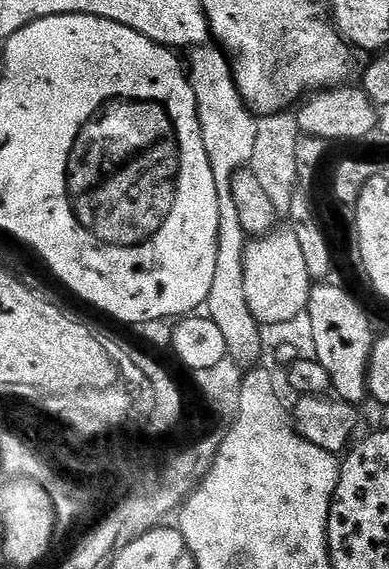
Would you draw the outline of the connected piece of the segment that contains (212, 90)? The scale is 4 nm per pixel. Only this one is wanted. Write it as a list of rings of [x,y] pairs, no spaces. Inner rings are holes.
[[[204,45],[190,52],[189,78],[197,97],[197,117],[205,141],[205,151],[213,169],[213,177],[219,194],[219,232],[217,233],[217,270],[213,273],[213,285],[207,295],[206,314],[221,329],[227,342],[227,354],[233,360],[255,365],[263,355],[263,335],[245,299],[245,251],[249,240],[242,228],[236,202],[233,201],[231,181],[236,171],[246,168],[253,157],[256,144],[258,118],[248,107],[235,84],[231,72],[231,59],[218,46]]]

